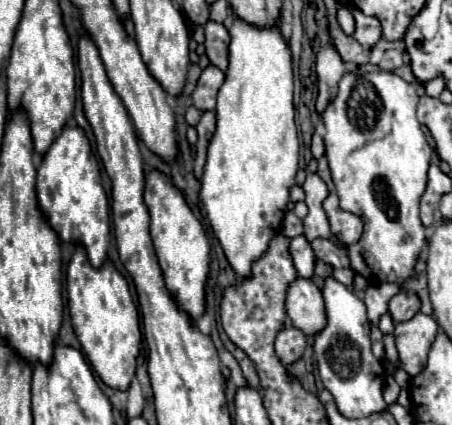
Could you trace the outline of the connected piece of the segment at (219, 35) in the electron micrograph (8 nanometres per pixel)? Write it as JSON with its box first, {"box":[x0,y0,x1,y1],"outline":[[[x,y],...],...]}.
{"box":[205,21,231,71],"outline":[[[217,21],[205,23],[205,51],[209,61],[221,71],[227,71],[229,65],[229,41],[231,35],[223,23]]]}

